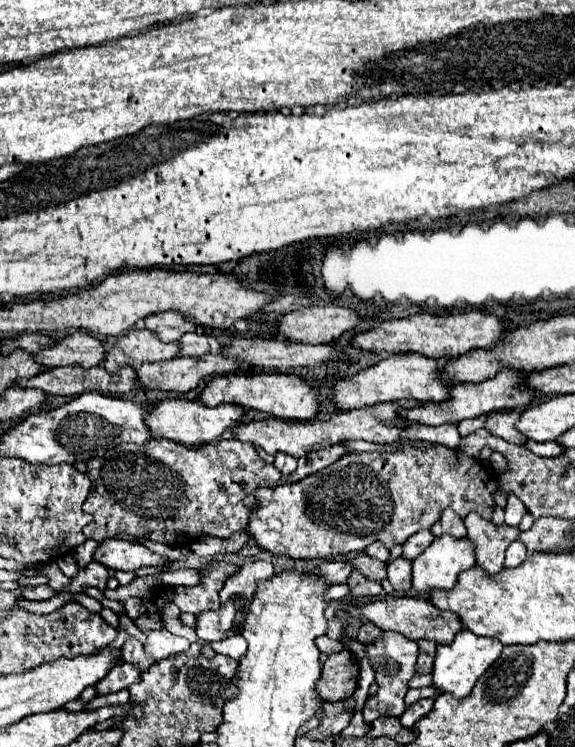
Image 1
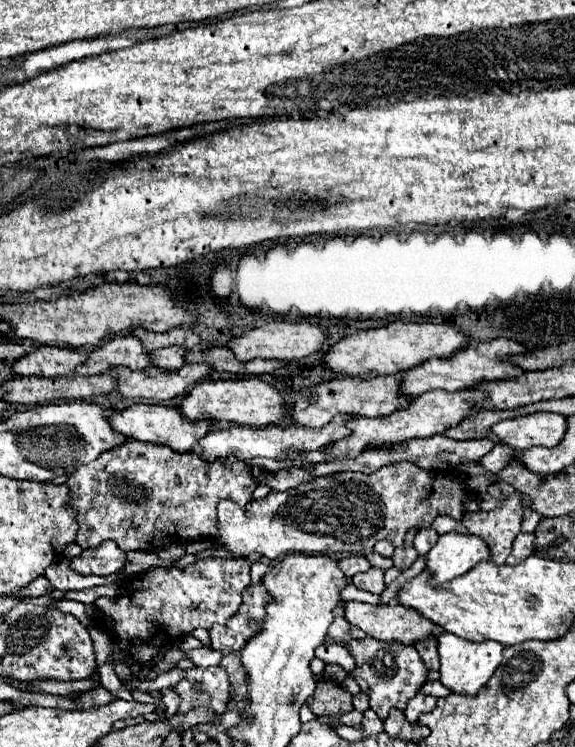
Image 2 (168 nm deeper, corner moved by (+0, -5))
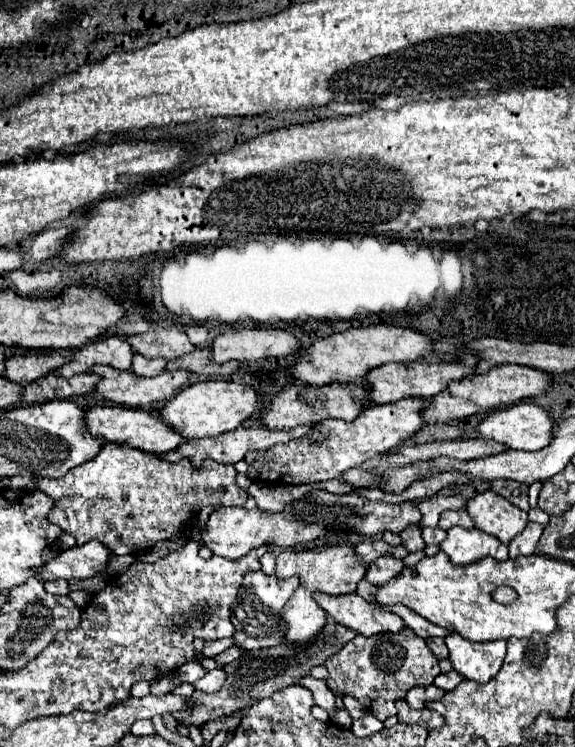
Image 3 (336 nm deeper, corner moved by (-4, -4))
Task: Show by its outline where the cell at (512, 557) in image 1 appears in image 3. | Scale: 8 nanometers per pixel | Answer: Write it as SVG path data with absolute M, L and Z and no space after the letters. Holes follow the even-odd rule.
M529 522L527 528L517 534L511 544L509 544L509 558L517 558L517 556L529 556L535 552L537 548L537 542L541 538L541 532L543 532L543 526L535 524L535 522Z

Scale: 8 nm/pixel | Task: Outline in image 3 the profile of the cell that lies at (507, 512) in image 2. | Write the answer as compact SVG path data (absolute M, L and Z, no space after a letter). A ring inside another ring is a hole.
M493 490L477 494L467 502L467 512L475 528L509 544L527 526L527 512L501 498Z

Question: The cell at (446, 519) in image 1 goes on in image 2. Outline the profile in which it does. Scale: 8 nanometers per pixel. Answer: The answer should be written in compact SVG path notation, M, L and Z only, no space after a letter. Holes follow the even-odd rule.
M439 515L433 523L431 523L431 527L439 533L439 535L443 535L443 533L449 533L449 531L459 531L459 533L467 533L467 529L461 525L461 521L455 521L453 517L447 517L447 515Z

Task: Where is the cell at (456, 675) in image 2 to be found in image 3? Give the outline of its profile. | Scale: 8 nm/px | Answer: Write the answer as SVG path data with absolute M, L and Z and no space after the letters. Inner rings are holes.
M451 632L445 638L449 648L449 660L453 670L459 672L465 680L473 680L477 684L487 684L499 670L505 658L505 642L471 642Z

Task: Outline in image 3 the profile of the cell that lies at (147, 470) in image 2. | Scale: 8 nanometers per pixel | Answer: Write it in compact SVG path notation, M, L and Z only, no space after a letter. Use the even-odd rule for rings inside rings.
M105 442L101 452L81 464L71 468L63 478L35 478L37 488L49 494L55 500L51 514L47 516L53 524L61 526L67 534L77 540L77 544L85 544L95 538L103 542L113 554L141 554L151 550L157 542L169 540L179 534L181 528L201 512L205 506L245 506L249 494L247 490L237 486L237 470L219 462L205 462L201 468L191 466L187 458L179 462L167 462L163 456L141 452L133 446L111 444Z

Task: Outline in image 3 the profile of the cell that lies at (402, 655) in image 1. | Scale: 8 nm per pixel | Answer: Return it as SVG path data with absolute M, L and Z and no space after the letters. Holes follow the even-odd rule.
M403 628L397 634L389 632L369 638L357 634L337 654L327 658L325 666L329 670L329 688L333 692L337 688L347 696L357 698L381 722L395 714L395 700L405 698L405 694L415 686L433 684L435 676L441 672L439 662L427 648L425 640L409 628Z

